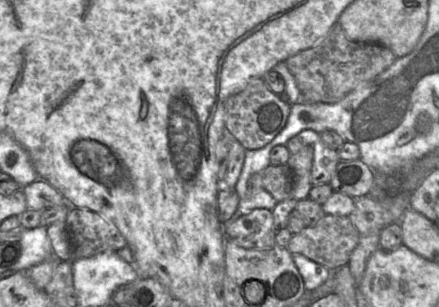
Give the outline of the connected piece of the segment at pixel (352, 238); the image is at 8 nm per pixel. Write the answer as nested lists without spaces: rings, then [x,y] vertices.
[[[325,215],[314,226],[293,235],[287,249],[334,271],[348,264],[360,236],[348,216]]]

